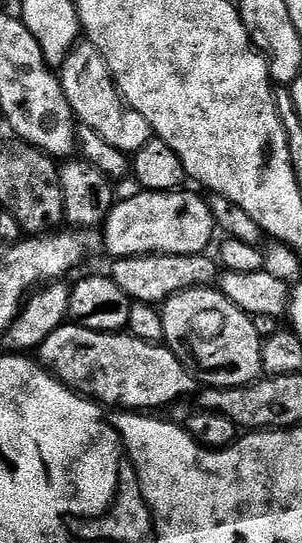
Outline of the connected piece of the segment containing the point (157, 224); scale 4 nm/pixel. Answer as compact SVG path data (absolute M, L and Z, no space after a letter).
M189 189L176 191L146 191L130 199L114 202L111 213L105 218L105 247L113 254L114 260L126 259L132 255L200 255L215 236L213 214L204 198L192 195Z

